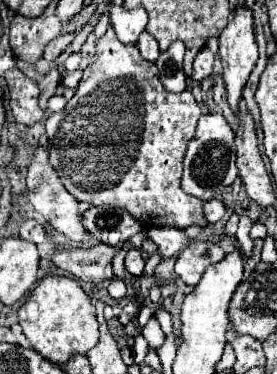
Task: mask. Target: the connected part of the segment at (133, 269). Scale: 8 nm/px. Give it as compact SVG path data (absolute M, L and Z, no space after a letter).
M131 249L131 251L127 253L127 257L125 257L125 269L127 269L131 275L139 277L141 271L143 271L143 267L145 267L145 261L143 261L143 257L141 257L141 251L139 251L139 249Z

